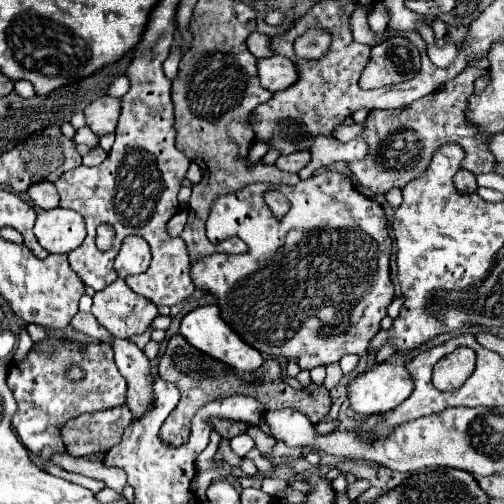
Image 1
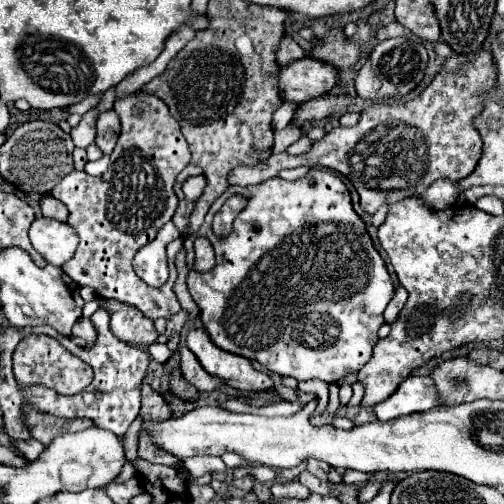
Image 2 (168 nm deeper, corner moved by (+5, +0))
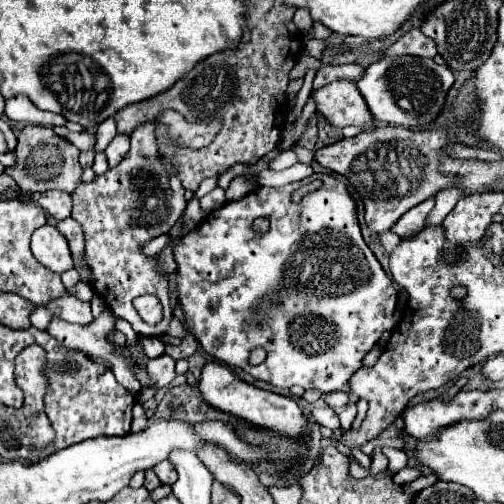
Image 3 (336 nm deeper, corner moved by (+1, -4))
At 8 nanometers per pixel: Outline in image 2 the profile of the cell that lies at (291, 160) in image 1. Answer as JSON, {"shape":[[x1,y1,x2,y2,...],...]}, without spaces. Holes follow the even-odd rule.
{"shape":[[482,50,482,54,478,54,478,58,468,60,462,70,458,70,458,72,442,70,418,98,414,98,406,104,404,102,372,104,362,112,358,126,354,126,354,128,338,126,338,128,330,130,322,140,314,142,306,154,290,156,290,154,282,152,282,154,268,156,268,160,260,166,238,166,230,172,228,184,230,186,260,184,268,178,278,176,278,172,284,168,296,168,296,166,302,166,308,162,312,168,322,166,322,168,332,168,336,172,342,172,358,190,362,210,366,214,374,214,382,204,390,206,394,202,404,200,406,196,420,196,438,178,448,178,448,180,458,182,458,180,466,178,476,168,480,156,482,156,482,138,480,138,478,130,474,128,474,118,484,110,486,94,494,84,496,84,496,64,492,62,490,52]]}

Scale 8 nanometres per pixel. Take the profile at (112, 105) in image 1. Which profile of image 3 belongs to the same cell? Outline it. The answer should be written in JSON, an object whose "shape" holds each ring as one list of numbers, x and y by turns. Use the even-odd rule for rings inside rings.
{"shape":[[116,134,114,140,108,144,108,148,104,150,110,168,122,160,122,156,128,152,128,148,130,148,130,138,126,134]]}

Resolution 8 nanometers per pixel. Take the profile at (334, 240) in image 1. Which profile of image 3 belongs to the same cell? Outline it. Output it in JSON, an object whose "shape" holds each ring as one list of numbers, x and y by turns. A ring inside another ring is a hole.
{"shape":[[312,174,306,180,292,182,292,184,280,186,280,188,260,186,260,188,252,190,250,194,246,194,240,200,226,202,222,208,210,212,204,218,204,222,198,224,198,228,194,232,186,234,180,240,180,244,176,246,176,262,178,262,178,272,180,272,180,276,178,276,178,300,180,300,182,308,184,308,186,324,194,332,194,336,198,338,202,350,208,356,216,358,218,362,224,362,224,364,228,364,232,368,242,368,242,370,250,372,254,378,270,382,270,384,274,384,278,388,290,388,290,386,298,384,304,390,308,390,308,388,318,388,322,392,340,390,350,380,350,376,358,368,362,368,364,356,376,346,376,342,380,340,382,332,394,328,392,312,394,312,394,308,398,304,398,290,394,288,392,280,386,276,384,268,380,266,380,262,376,260,376,256,372,254,372,250,368,248,368,244,364,242,364,238,360,234,360,226,358,226,358,218,356,218,356,204,352,200,352,196,348,194,346,186,338,178,334,178,332,174],[312,182,316,182,316,188,312,188,312,192,302,194,298,200,294,200,294,194,302,186,312,184],[260,216,270,218,270,230,264,236,258,236,252,230,254,218,260,218],[256,346,262,346,266,350,266,360,262,364,258,364,258,366,252,366,248,362,248,358,250,358,252,348,256,348]]}

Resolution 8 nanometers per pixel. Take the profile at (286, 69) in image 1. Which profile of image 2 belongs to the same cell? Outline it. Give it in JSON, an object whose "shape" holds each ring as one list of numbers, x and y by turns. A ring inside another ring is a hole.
{"shape":[[302,58,288,68,280,66,280,96,284,100,302,104,316,96,328,94,338,82,338,70,316,58]]}

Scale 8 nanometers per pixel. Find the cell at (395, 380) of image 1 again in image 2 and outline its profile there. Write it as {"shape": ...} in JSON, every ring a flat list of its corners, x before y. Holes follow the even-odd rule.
{"shape":[[408,376,388,400,374,406,374,412,380,422,386,422,386,420,396,420,412,412,426,412,442,404,444,402,440,400,432,378]]}

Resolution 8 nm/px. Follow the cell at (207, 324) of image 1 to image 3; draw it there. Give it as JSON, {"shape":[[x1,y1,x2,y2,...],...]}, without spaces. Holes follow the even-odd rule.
{"shape":[[206,362,204,364,202,378,200,378,200,392,210,406,220,408,224,412,232,412,234,416,248,420,252,426,270,428,270,430,276,430,276,432,290,436,290,438,306,438,308,436,308,432,306,432,308,422,302,416,294,398,288,398,288,396,282,396,276,392,268,392,268,390,262,390,254,384,248,384,248,382,240,380,232,372,232,368,222,366,220,362]]}

